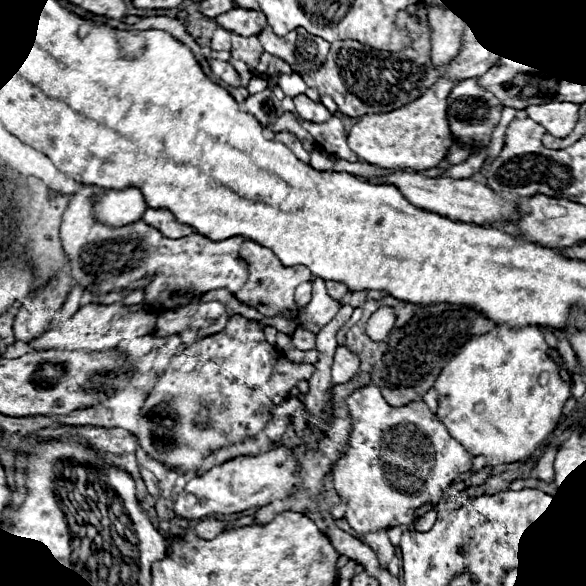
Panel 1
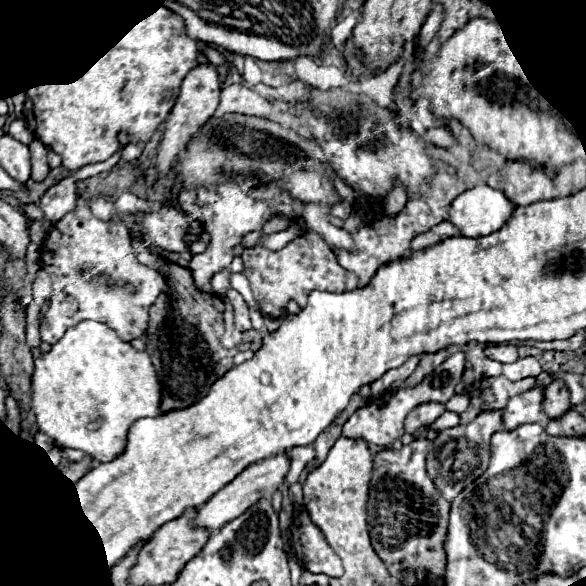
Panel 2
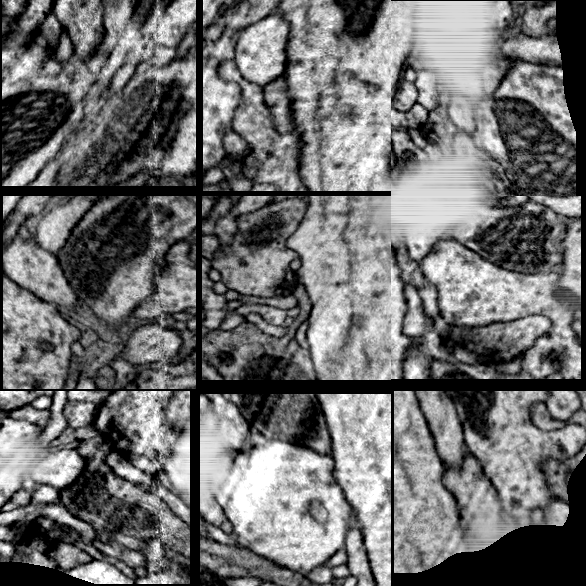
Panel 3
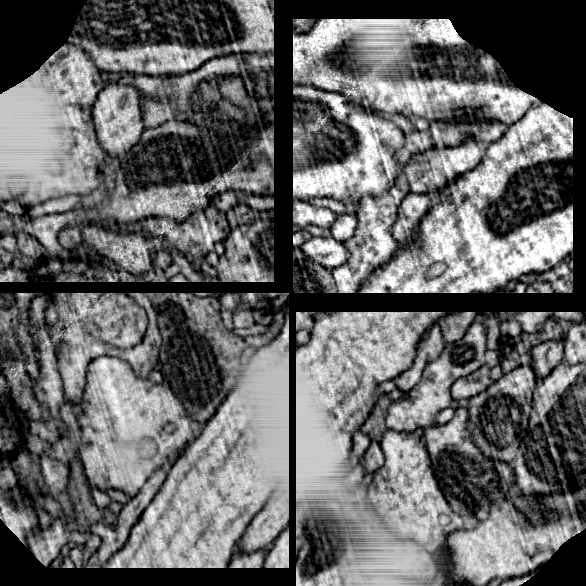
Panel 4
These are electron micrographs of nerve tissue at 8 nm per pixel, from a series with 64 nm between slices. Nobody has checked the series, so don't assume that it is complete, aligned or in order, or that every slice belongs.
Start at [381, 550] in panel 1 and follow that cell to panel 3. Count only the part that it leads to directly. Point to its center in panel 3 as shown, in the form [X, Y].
[79, 414]

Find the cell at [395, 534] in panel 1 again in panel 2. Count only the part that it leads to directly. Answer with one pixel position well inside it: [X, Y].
[37, 232]

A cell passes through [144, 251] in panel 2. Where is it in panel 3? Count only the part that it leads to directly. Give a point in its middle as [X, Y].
[275, 375]

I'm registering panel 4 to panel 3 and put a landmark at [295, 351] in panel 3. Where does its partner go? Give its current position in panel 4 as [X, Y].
[231, 359]

